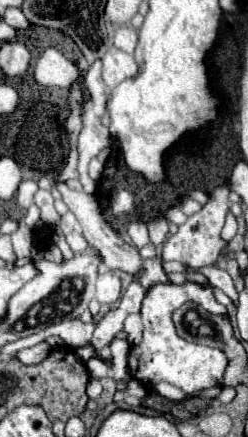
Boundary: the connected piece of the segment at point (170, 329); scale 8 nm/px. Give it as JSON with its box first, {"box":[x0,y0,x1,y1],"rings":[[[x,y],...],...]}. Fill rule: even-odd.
{"box":[129,282,228,394],"rings":[[[187,282],[187,284],[157,284],[153,286],[141,308],[141,320],[143,320],[143,338],[137,346],[129,352],[129,374],[139,380],[145,388],[153,390],[153,386],[161,380],[181,388],[185,394],[195,394],[205,388],[211,388],[223,380],[223,372],[227,366],[227,358],[221,350],[191,344],[183,338],[179,338],[175,324],[171,320],[171,310],[175,308],[187,308],[187,302],[195,302],[195,306],[205,308],[211,314],[228,316],[225,306],[215,300],[213,292],[201,284]]]}

